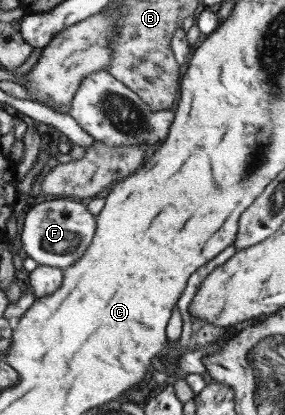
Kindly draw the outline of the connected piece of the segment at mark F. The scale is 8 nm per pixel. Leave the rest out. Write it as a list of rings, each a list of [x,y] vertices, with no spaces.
[[[52,198],[38,202],[24,215],[19,234],[21,247],[36,263],[64,270],[87,250],[97,226],[96,220],[97,216],[90,214],[86,206],[76,200]]]

